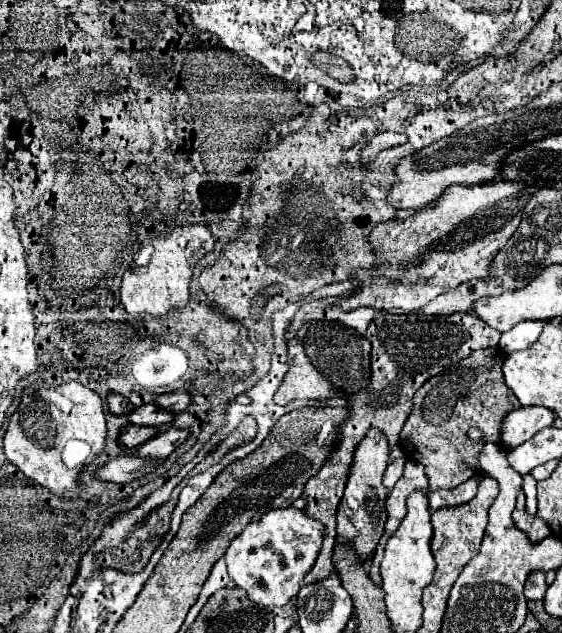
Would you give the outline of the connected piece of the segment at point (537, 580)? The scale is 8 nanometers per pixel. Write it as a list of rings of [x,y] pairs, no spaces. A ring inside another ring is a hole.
[[[534,570],[532,574],[528,574],[528,580],[524,584],[524,594],[526,594],[526,600],[542,600],[544,594],[546,594],[546,578],[544,578],[544,572],[542,570]]]

